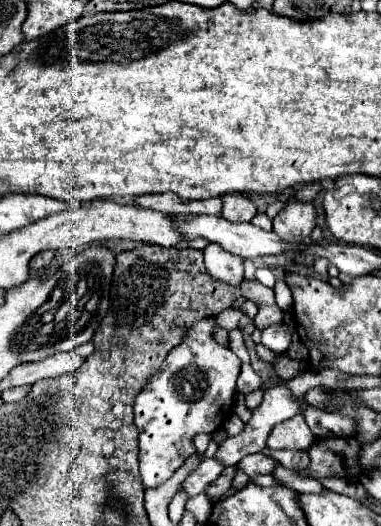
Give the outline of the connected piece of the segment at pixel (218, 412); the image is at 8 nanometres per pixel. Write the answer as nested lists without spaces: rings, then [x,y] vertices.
[[[215,316],[199,318],[183,340],[171,348],[159,372],[151,376],[135,398],[135,424],[139,428],[139,470],[145,488],[155,488],[169,480],[195,452],[193,438],[201,432],[215,432],[231,414],[231,398],[241,360],[217,344],[213,330],[219,328]]]

